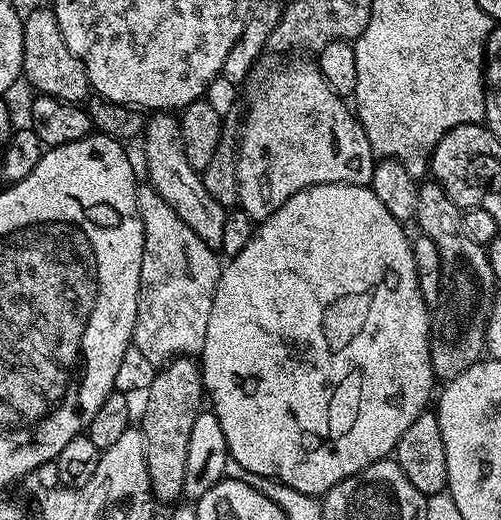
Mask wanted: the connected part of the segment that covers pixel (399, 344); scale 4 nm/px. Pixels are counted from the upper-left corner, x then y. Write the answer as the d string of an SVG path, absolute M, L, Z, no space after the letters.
M322 183L314 187L306 187L294 194L290 199L286 199L286 203L282 203L282 207L278 207L278 211L274 211L274 215L270 215L265 221L259 222L255 226L250 243L246 243L246 247L242 247L242 251L238 251L238 255L231 257L227 264L221 268L218 287L214 291L214 307L210 311L210 327L206 327L206 343L202 354L203 388L206 390L207 400L209 402L212 400L212 404L210 404L211 411L215 413L218 423L221 424L222 431L225 432L229 458L235 464L237 461L244 473L257 473L263 477L271 477L282 482L286 487L294 487L294 491L300 491L310 497L319 498L321 495L328 493L330 487L342 483L342 479L350 479L350 475L358 475L358 471L370 467L370 463L385 460L395 450L398 439L402 439L402 431L406 431L406 427L410 427L410 423L414 423L414 419L418 419L418 415L429 408L428 400L432 397L432 385L434 386L432 368L430 367L430 347L428 346L430 306L422 299L422 291L418 283L418 271L414 267L412 241L410 237L404 234L404 229L405 226L396 221L386 211L386 207L382 207L378 195L374 195L371 187L366 185L347 185L346 183Z

